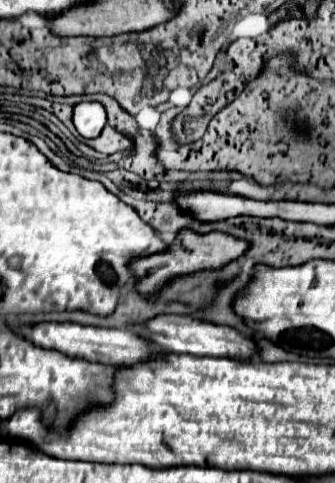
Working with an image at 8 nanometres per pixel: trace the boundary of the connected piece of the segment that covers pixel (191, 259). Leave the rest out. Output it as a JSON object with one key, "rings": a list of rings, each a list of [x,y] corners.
{"rings":[[[183,228],[181,232],[177,232],[173,242],[169,242],[167,250],[155,252],[153,256],[137,256],[137,258],[129,260],[129,270],[135,278],[137,290],[141,294],[149,296],[149,294],[157,292],[163,286],[163,282],[167,282],[171,276],[187,274],[187,272],[195,272],[195,270],[207,270],[207,268],[221,268],[229,260],[241,256],[245,250],[247,250],[247,242],[233,238],[229,234],[223,234],[223,232],[199,234],[189,228]]]}

